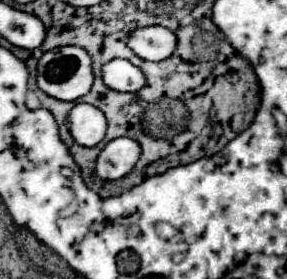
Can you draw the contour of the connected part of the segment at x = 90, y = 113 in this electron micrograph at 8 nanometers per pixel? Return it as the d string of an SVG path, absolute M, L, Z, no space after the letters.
M77 103L67 115L67 129L75 143L83 147L95 147L105 135L107 121L97 107L91 107L89 103Z

